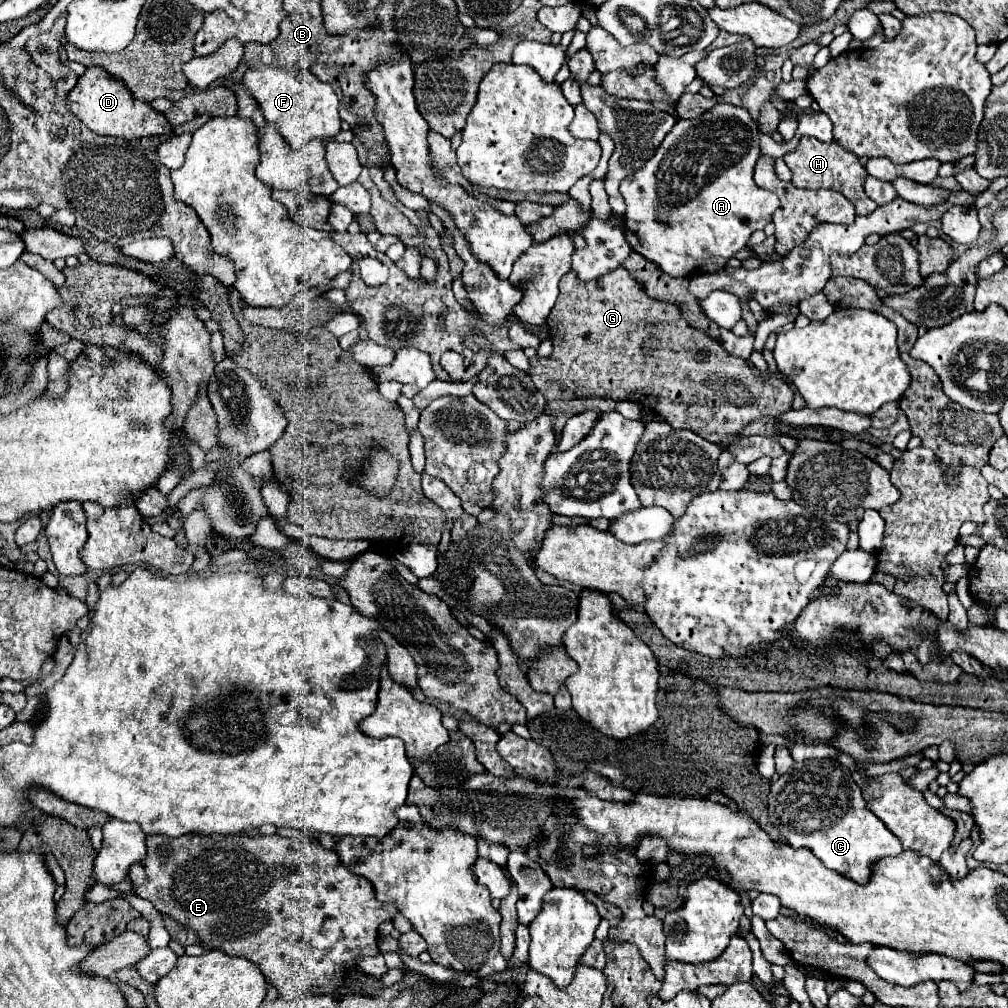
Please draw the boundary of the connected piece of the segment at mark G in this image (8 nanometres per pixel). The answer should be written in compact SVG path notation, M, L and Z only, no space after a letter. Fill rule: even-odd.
M619 268L619 270L613 270L609 274L605 274L605 278L599 278L597 282L577 282L577 278L573 276L573 272L565 274L565 278L561 278L559 282L559 298L557 298L557 304L553 306L549 318L547 318L547 324L549 324L549 330L551 330L551 340L553 340L553 354L549 358L531 358L531 380L535 382L537 390L543 392L547 398L563 398L563 400L569 400L569 398L585 398L585 396L605 396L605 398L613 398L613 400L633 400L645 408L651 408L655 410L665 422L669 422L673 428L689 428L693 432L697 432L699 436L703 436L705 440L709 442L731 442L743 426L747 426L749 422L757 420L759 416L779 416L783 414L785 410L791 408L793 404L793 390L789 388L789 384L779 378L777 374L765 374L761 376L761 372L751 366L747 360L743 358L735 358L731 354L725 352L725 348L721 346L719 340L713 340L711 336L707 336L703 330L697 330L693 328L681 314L679 306L673 304L673 302L663 302L663 300L655 300L651 298L643 284L639 284L625 268Z

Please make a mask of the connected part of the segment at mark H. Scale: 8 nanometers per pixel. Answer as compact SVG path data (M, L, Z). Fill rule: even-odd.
M801 136L799 146L793 152L785 154L783 160L789 166L789 170L793 172L793 184L797 188L809 188L809 190L829 188L829 190L837 190L837 192L845 194L851 202L855 202L857 216L871 214L877 208L877 204L873 204L863 192L863 184L865 184L865 178L867 178L865 166L859 162L857 154L845 150L839 142L831 140L827 144L827 142L821 142L821 140L813 138L813 136Z

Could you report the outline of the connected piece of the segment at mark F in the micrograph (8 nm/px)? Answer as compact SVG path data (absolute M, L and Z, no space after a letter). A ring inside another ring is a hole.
M279 66L253 68L245 72L243 84L257 100L265 120L275 124L285 142L295 150L311 138L329 138L341 130L339 96L333 86L321 82L315 74L309 74L309 70L287 70Z

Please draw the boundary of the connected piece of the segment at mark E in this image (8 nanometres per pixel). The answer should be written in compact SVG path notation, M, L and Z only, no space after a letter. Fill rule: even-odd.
M153 834L153 836L147 836L147 856L141 862L131 866L129 880L131 880L133 890L135 890L137 896L149 900L161 914L171 916L173 920L177 920L185 928L191 928L193 932L197 932L205 948L215 948L215 950L219 948L229 956L243 956L243 958L249 958L251 962L255 962L261 968L267 982L273 984L279 990L279 996L285 998L285 1000L305 994L305 990L309 990L309 986L321 986L321 990L337 990L345 968L353 968L355 958L359 954L367 954L367 956L377 956L379 954L377 928L379 928L381 922L393 920L393 916L397 914L397 908L393 908L389 904L383 904L383 902L377 902L371 882L367 878L351 874L341 864L337 852L325 850L321 844L311 844L311 842L297 840L297 838L289 840L289 838L281 838L277 834L275 836L237 834L237 838L217 838L217 836L201 838L201 834L191 834L189 838L165 838L165 836Z

